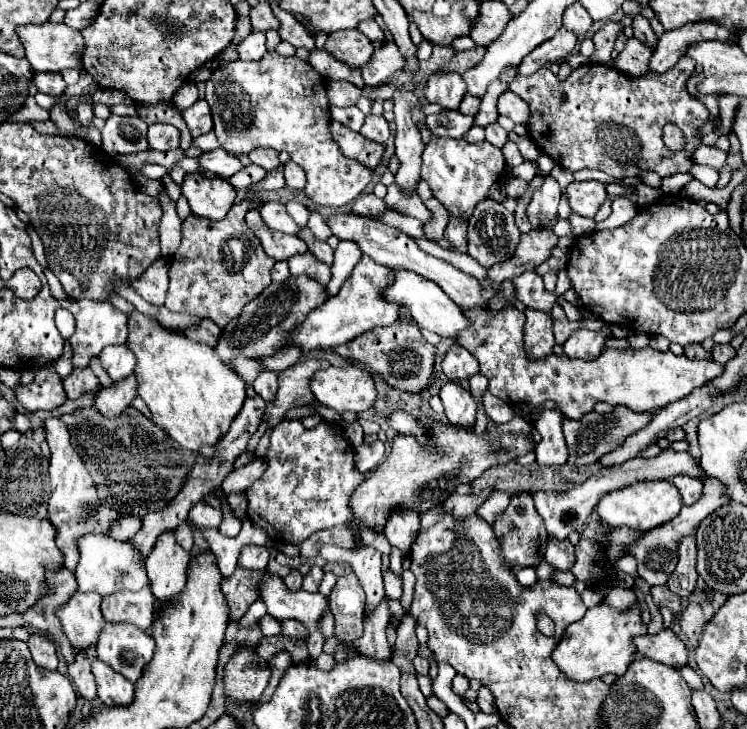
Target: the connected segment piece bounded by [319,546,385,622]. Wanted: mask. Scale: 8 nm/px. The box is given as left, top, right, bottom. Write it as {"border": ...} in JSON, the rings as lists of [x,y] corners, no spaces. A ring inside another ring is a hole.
{"border":[[[323,546],[319,554],[325,560],[345,562],[351,566],[351,572],[357,576],[357,580],[361,582],[365,596],[367,596],[367,604],[365,604],[365,612],[363,612],[363,622],[367,622],[371,612],[385,598],[383,576],[381,576],[381,554],[369,546],[359,546],[353,550],[345,550],[339,546]]]}

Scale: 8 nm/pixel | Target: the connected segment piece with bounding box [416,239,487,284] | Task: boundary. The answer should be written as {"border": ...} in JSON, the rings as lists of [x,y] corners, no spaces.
{"border":[[[417,239],[416,242],[423,251],[439,259],[444,259],[461,271],[474,276],[480,284],[487,282],[487,270],[467,253],[463,254],[443,249],[432,241],[429,244],[426,239]]]}

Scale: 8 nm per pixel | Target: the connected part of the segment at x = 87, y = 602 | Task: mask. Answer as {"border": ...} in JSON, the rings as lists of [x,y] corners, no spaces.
{"border":[[[75,592],[73,598],[57,610],[57,616],[75,652],[87,652],[87,648],[97,644],[99,632],[105,624],[99,594]]]}

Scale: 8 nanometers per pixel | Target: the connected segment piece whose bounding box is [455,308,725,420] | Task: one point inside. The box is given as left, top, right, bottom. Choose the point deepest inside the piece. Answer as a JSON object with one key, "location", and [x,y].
{"location":[645,380]}

